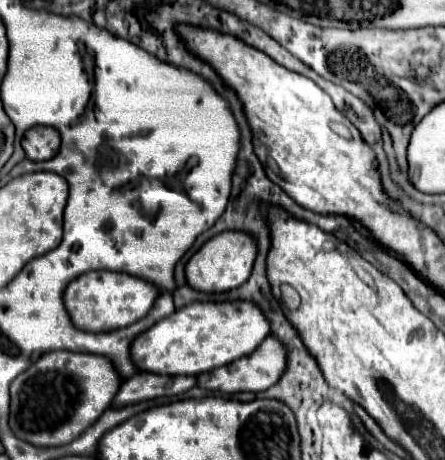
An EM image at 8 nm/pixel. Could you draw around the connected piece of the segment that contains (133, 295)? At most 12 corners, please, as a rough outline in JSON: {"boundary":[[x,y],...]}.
{"boundary":[[116,271],[68,283],[78,329],[112,331],[142,319],[158,289]]}

